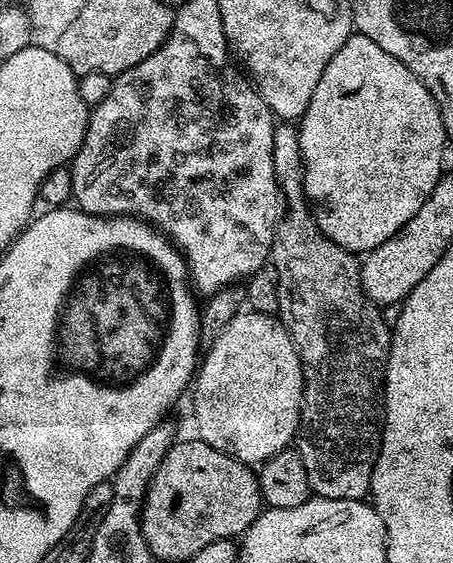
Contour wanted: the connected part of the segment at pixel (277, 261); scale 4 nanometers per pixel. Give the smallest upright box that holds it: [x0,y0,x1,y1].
[270,122,391,500]

